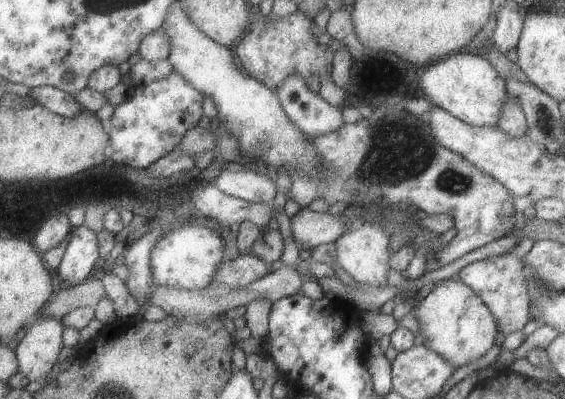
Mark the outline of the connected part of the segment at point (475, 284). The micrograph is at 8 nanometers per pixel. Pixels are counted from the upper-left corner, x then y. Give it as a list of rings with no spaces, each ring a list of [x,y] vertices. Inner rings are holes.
[[[513,253],[491,256],[468,264],[459,271],[456,277],[478,293],[490,308],[498,330],[505,336],[522,330],[525,324],[532,319],[531,298],[527,290],[526,263],[523,258]]]

